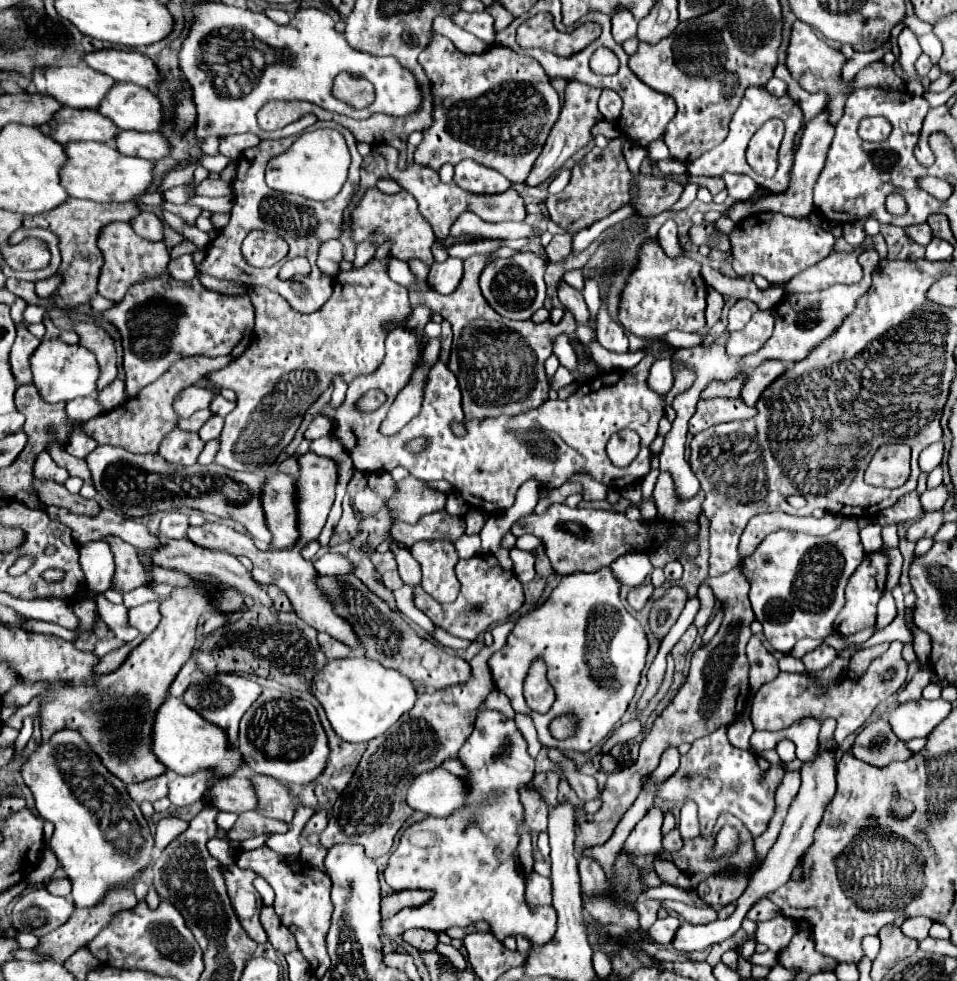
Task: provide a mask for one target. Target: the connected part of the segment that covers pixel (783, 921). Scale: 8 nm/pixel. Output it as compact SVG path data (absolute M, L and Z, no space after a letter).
M777 915L769 921L757 921L755 929L757 943L765 943L775 953L785 949L793 935L795 935L793 919L787 919L785 915Z

